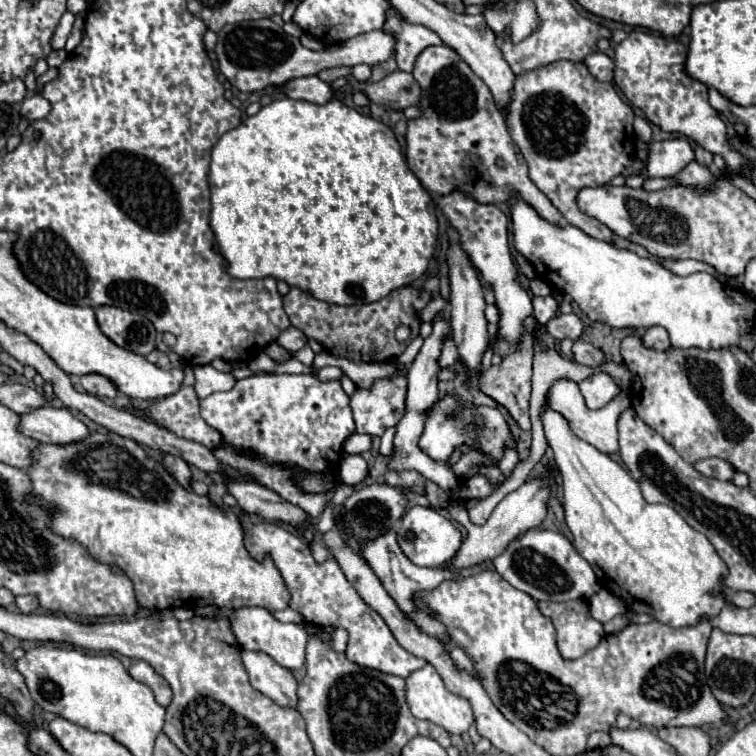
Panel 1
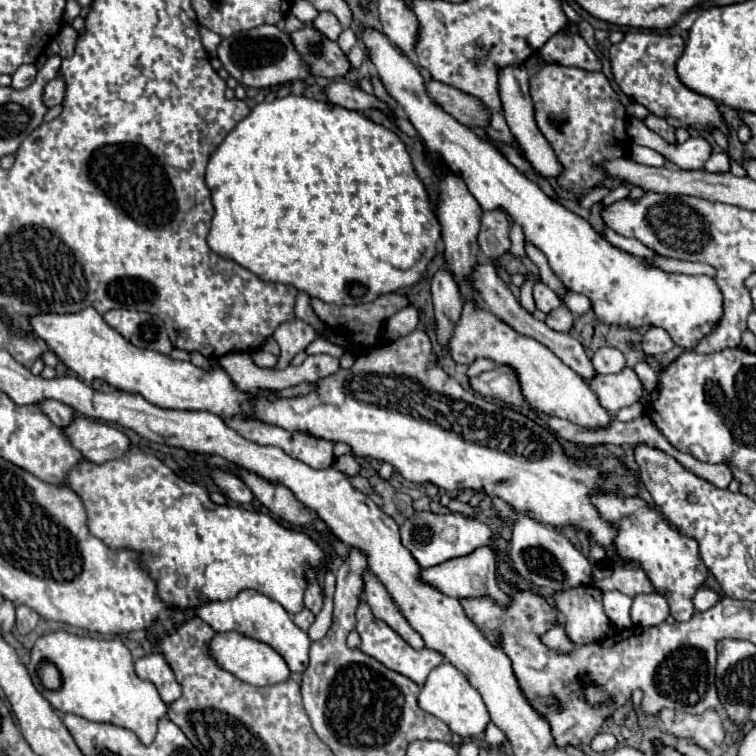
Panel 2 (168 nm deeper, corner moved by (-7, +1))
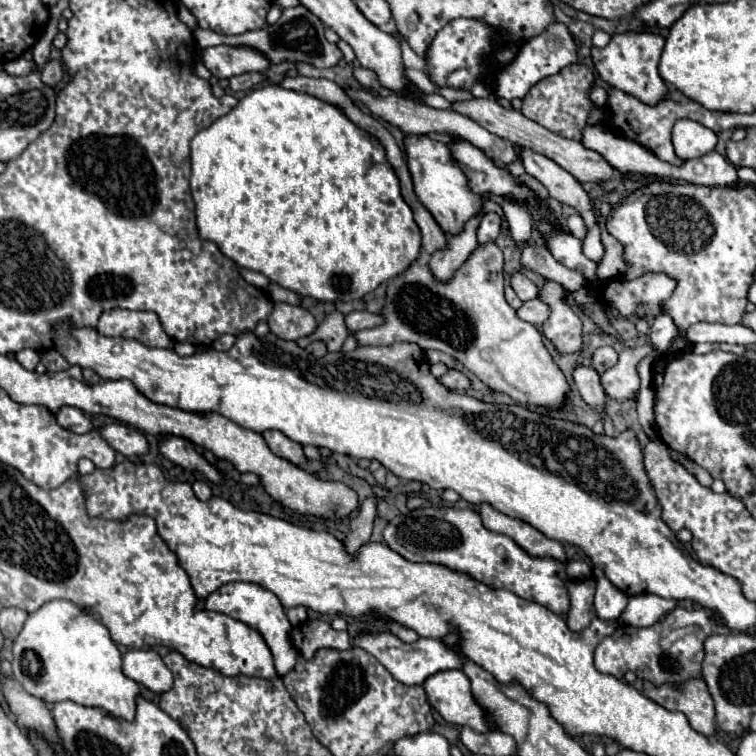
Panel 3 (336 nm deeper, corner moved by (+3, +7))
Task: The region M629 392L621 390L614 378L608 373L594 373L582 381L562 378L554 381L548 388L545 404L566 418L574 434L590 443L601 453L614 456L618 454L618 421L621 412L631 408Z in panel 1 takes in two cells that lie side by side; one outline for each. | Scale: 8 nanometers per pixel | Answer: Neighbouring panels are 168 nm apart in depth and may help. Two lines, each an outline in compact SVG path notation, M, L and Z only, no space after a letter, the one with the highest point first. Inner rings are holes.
M594 373L577 382L577 385L581 388L586 407L593 410L604 407L621 393L620 386L608 373Z
M562 378L554 381L554 384L548 388L548 394L545 397L545 404L549 409L557 411L566 418L568 424L574 434L578 436L579 439L586 443L590 443L600 451L601 453L608 454L608 456L614 456L618 454L619 444L618 444L618 421L621 412L625 409L631 408L631 396L629 392L621 390L621 393L604 405L600 409L588 409L585 404L584 396L582 395L581 388L577 385L577 381L572 381L572 379Z

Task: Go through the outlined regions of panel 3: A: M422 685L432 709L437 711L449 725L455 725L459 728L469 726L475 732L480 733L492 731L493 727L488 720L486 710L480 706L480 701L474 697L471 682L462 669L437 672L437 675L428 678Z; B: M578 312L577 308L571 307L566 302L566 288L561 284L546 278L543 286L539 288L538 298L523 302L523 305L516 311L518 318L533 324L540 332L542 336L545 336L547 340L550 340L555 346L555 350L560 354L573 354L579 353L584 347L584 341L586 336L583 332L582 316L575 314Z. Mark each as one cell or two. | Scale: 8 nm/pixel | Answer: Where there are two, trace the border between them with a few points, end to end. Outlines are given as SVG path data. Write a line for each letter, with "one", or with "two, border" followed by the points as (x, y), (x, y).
A: one
B: two, border (538, 298), (549, 309), (548, 315), (540, 328)

